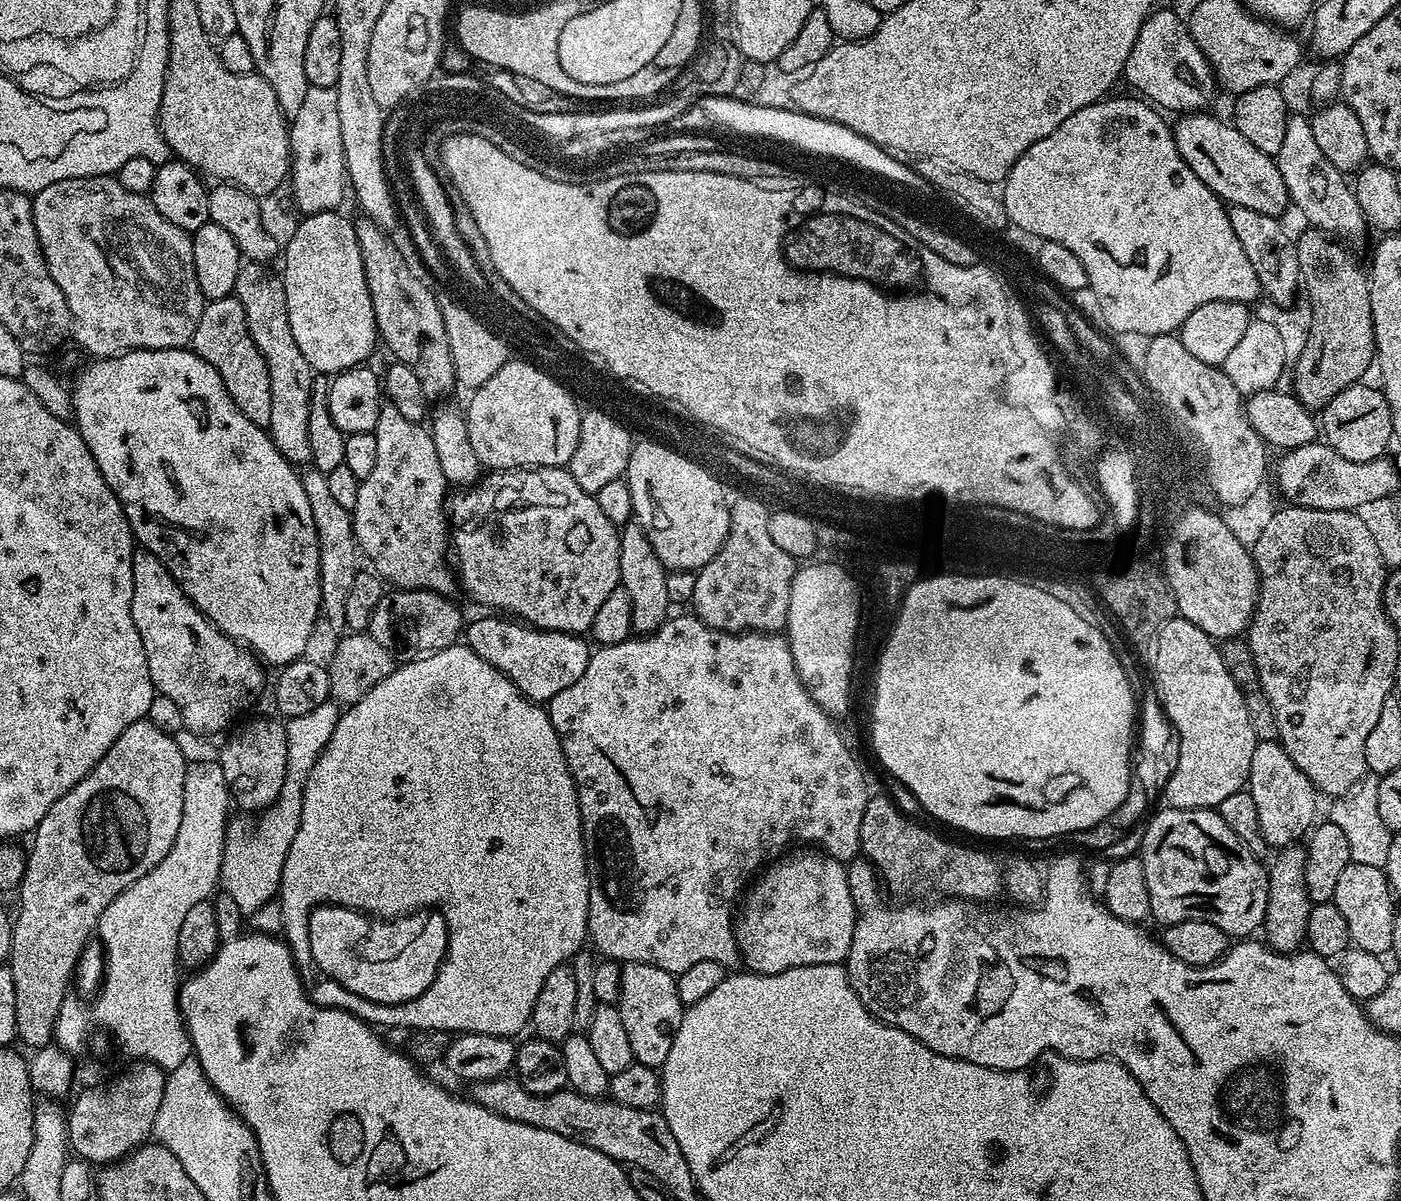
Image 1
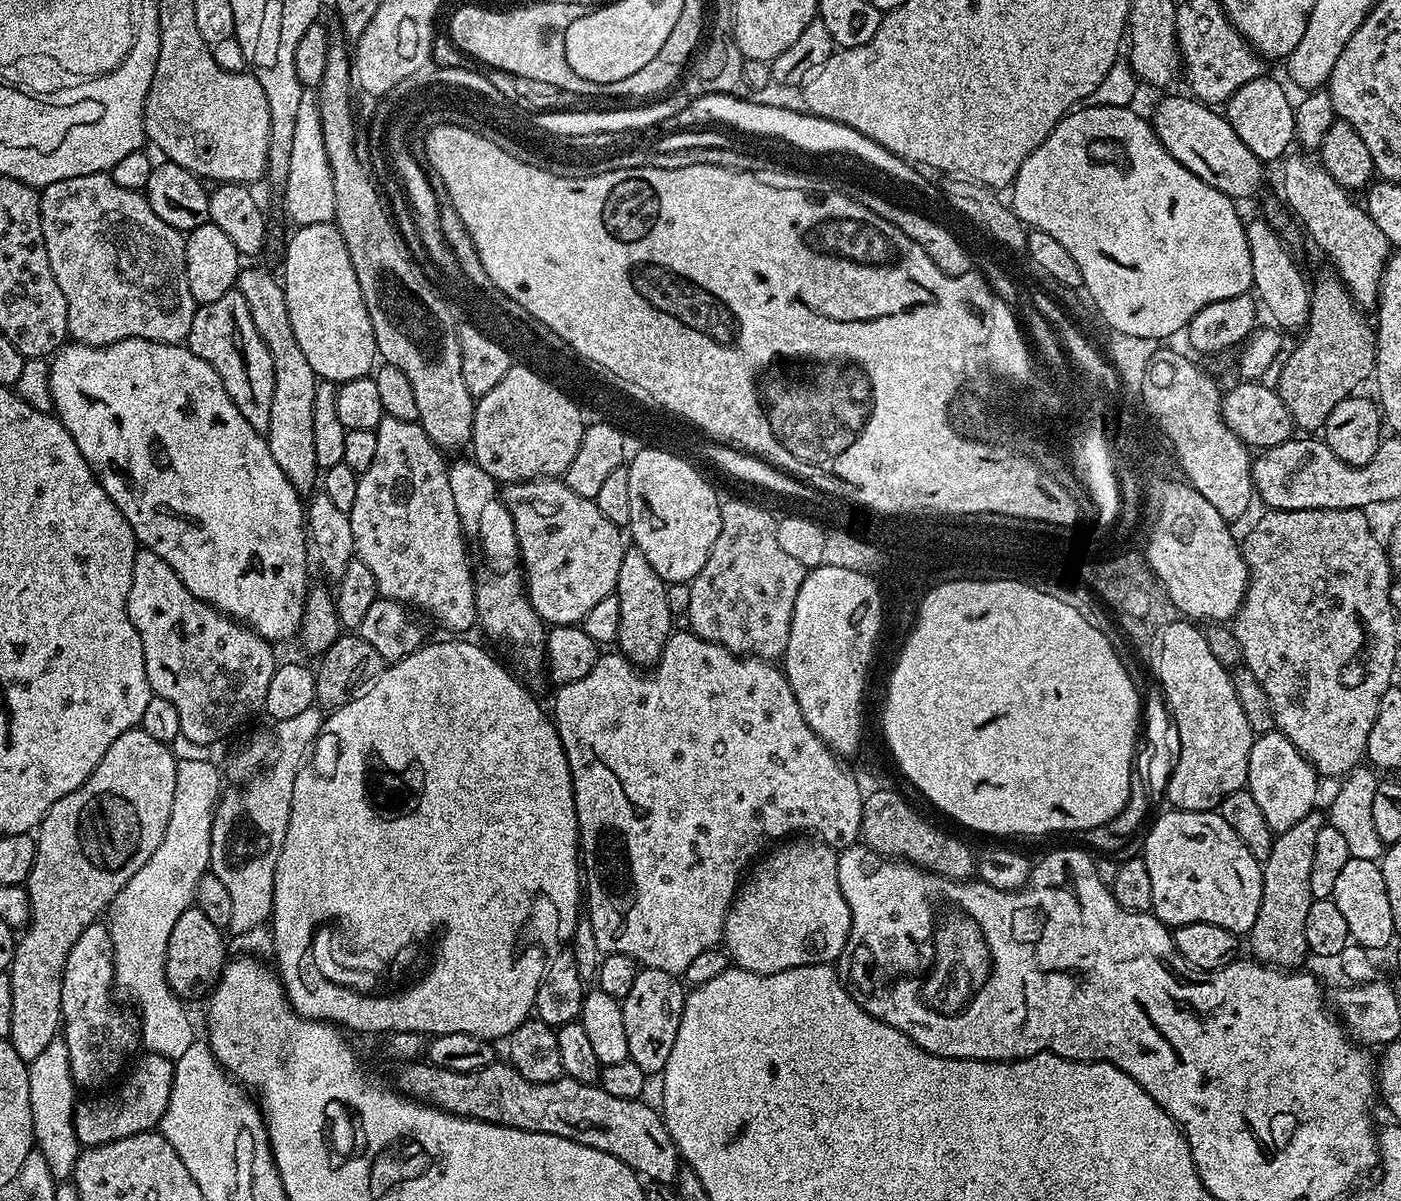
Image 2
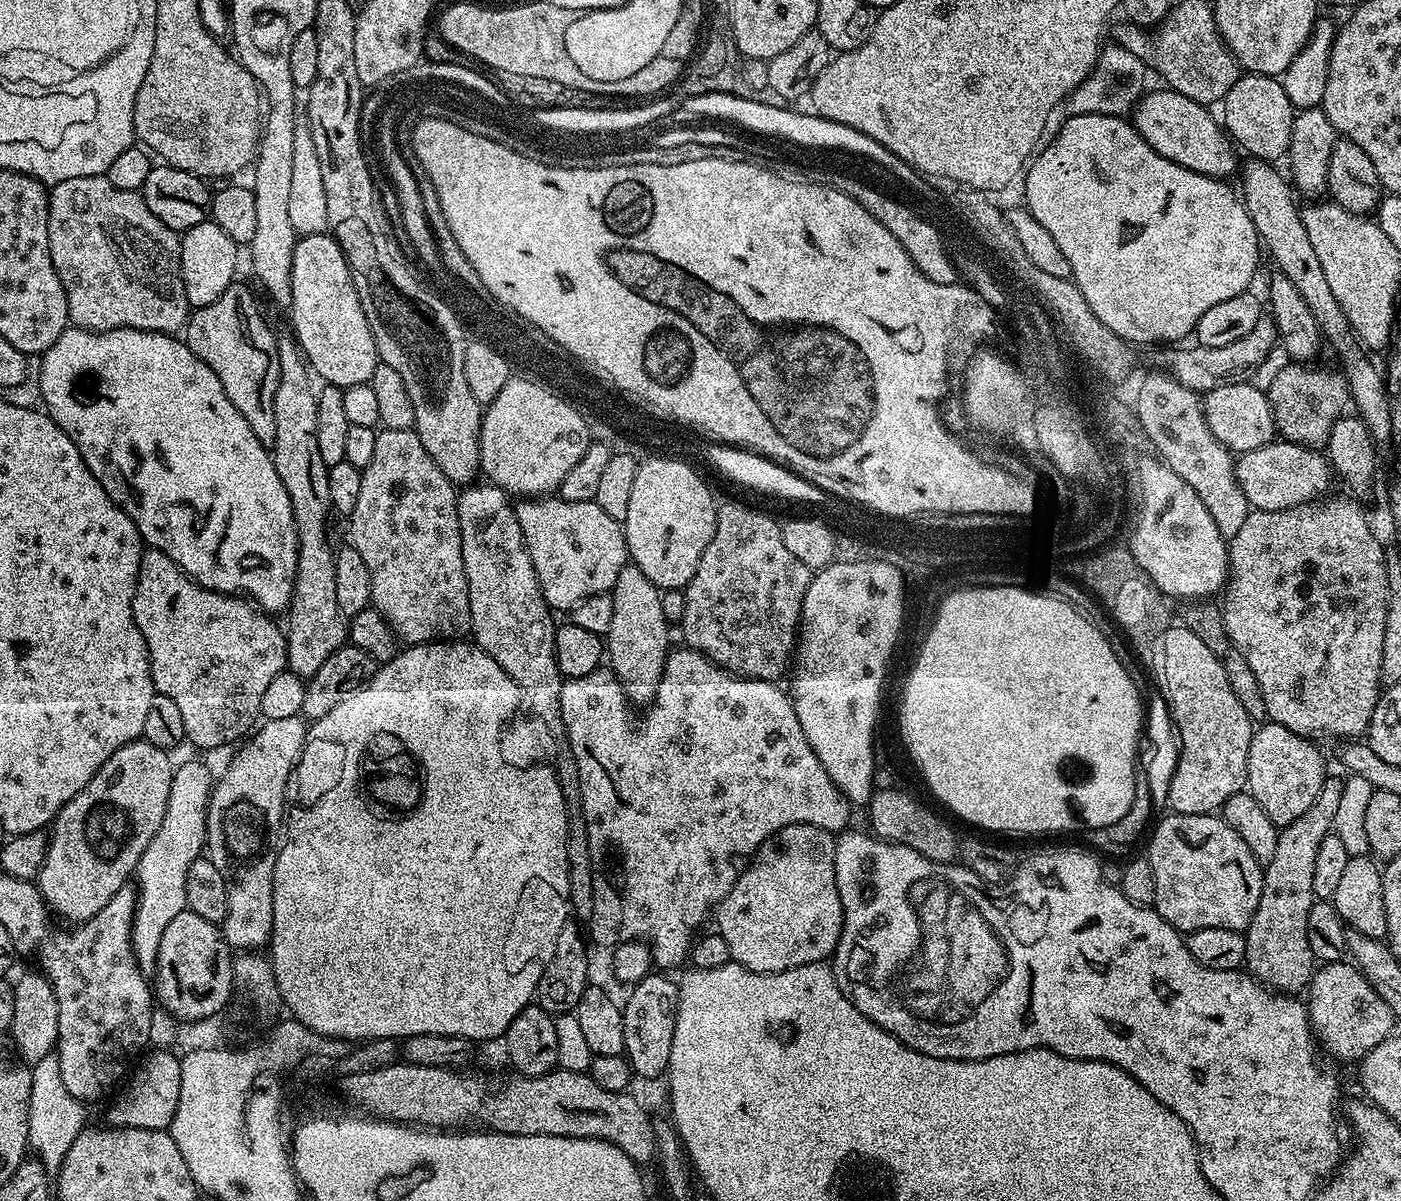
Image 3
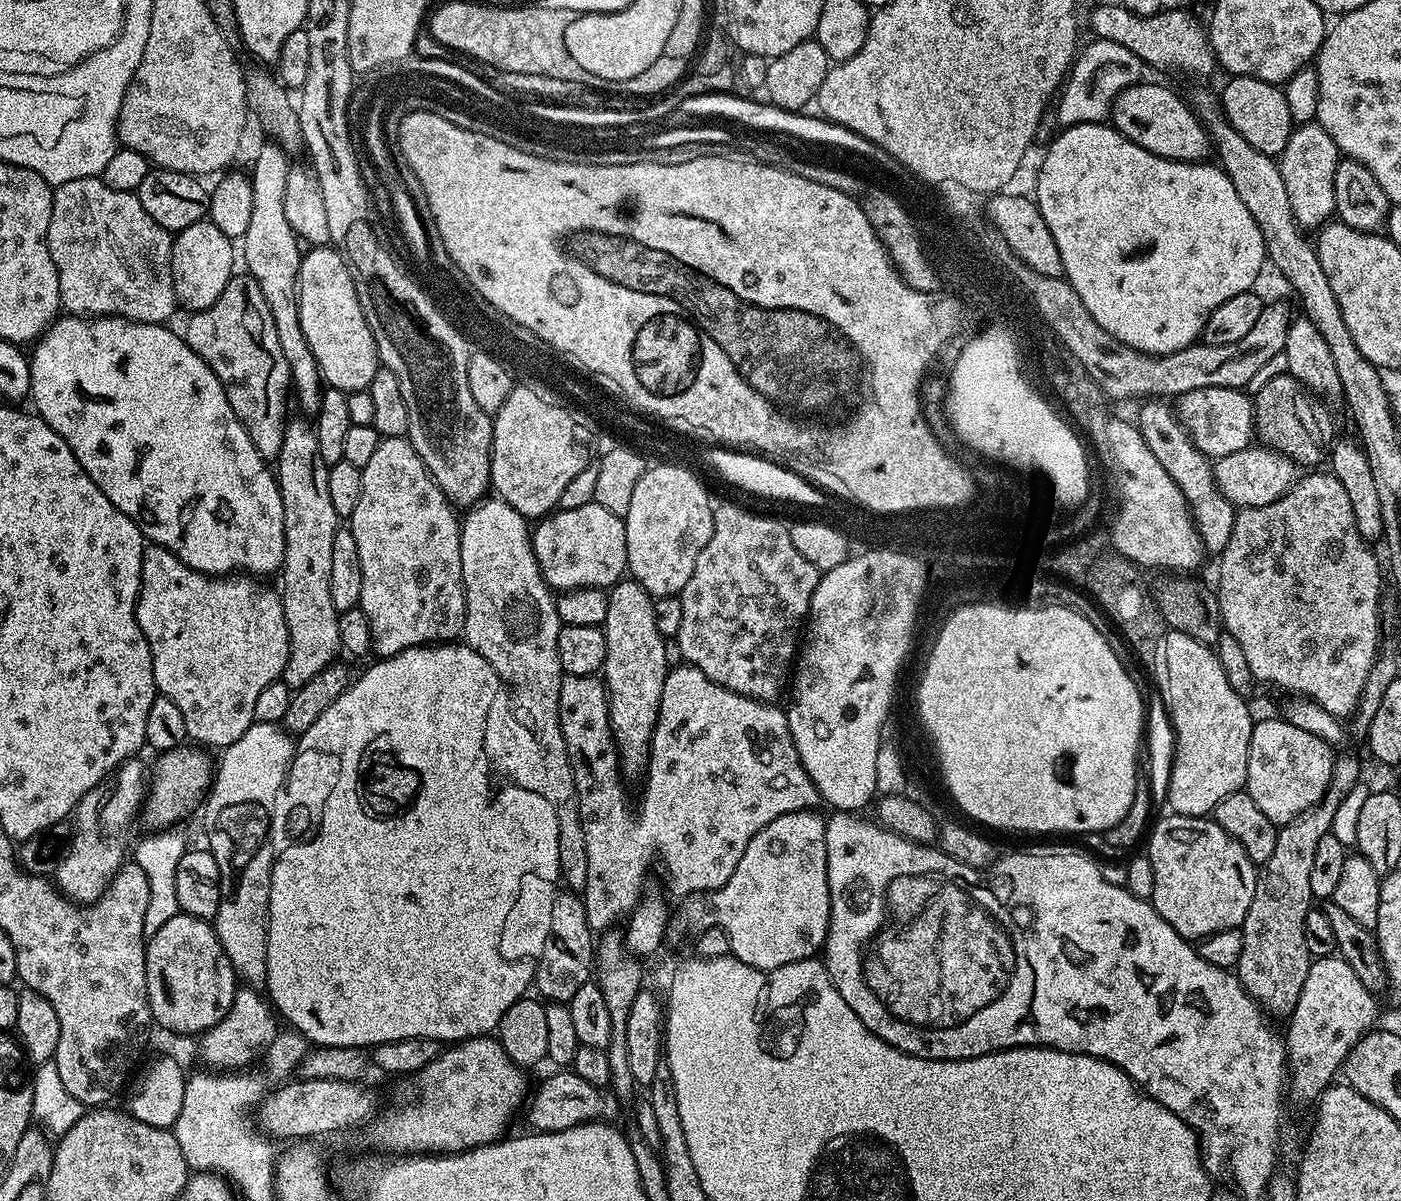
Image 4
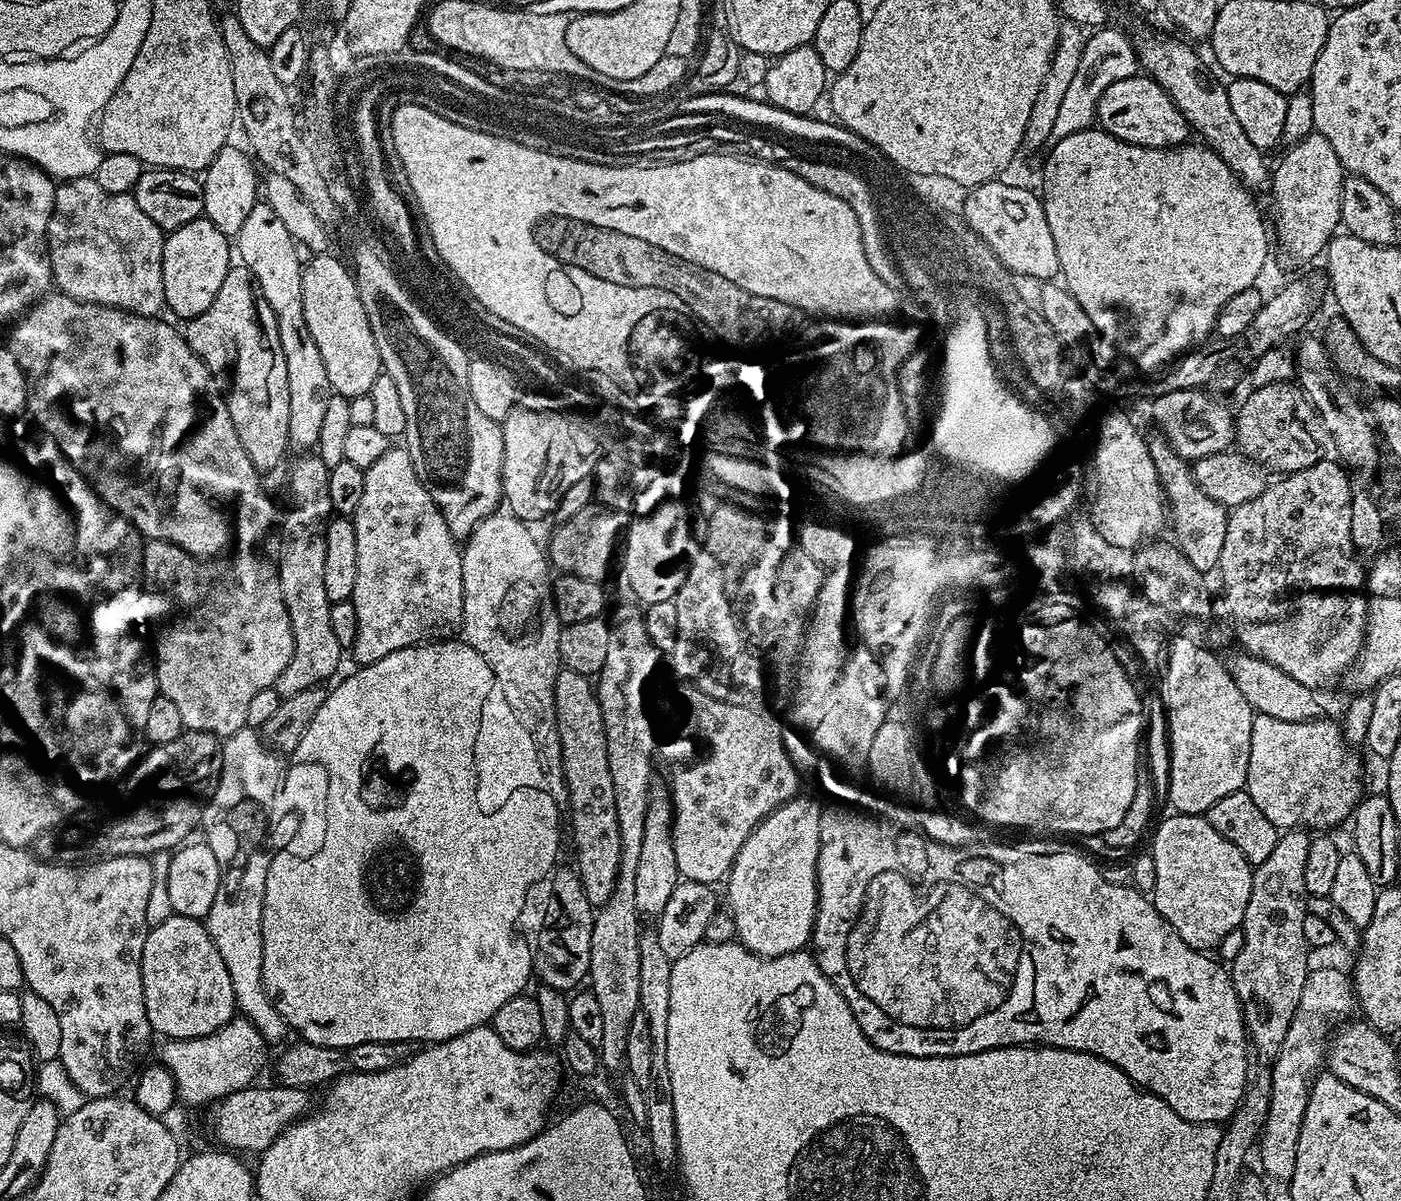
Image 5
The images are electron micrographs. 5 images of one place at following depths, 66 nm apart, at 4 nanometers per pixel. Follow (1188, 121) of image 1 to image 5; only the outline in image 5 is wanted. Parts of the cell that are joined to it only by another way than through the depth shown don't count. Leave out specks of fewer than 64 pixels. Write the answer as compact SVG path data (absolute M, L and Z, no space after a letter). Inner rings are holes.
M1147 74L1122 78L1122 82L1109 86L1096 107L1096 119L1099 127L1114 138L1143 148L1179 148L1190 136L1182 110L1174 106L1170 94Z

